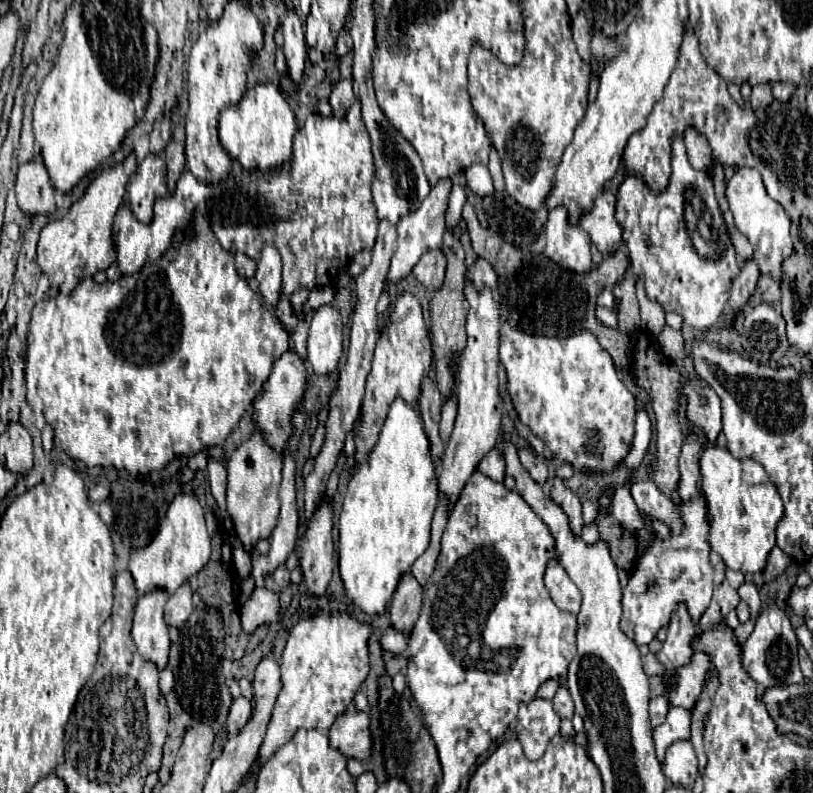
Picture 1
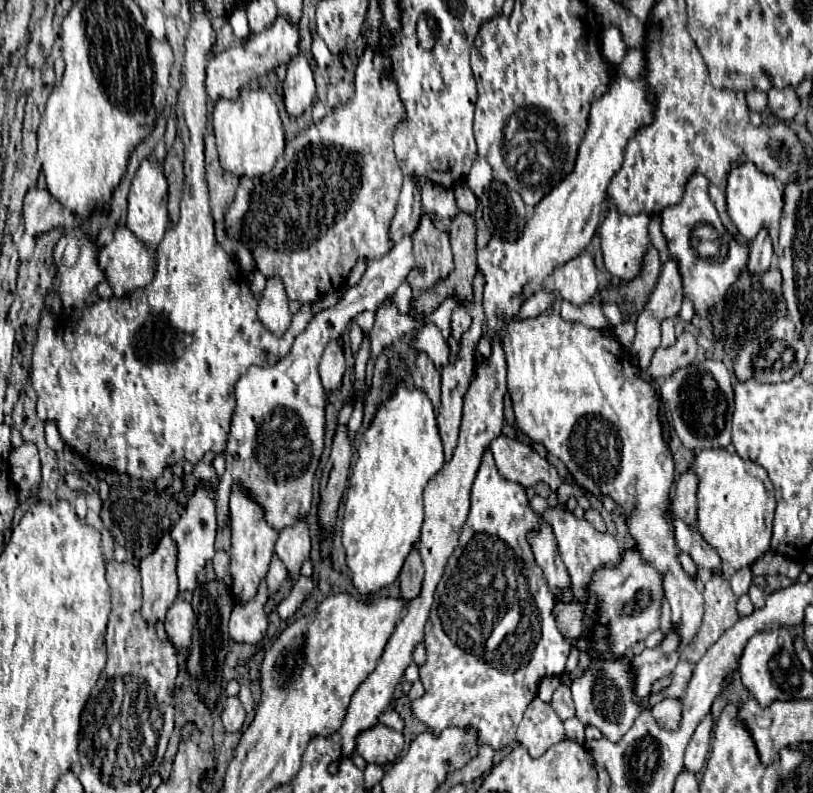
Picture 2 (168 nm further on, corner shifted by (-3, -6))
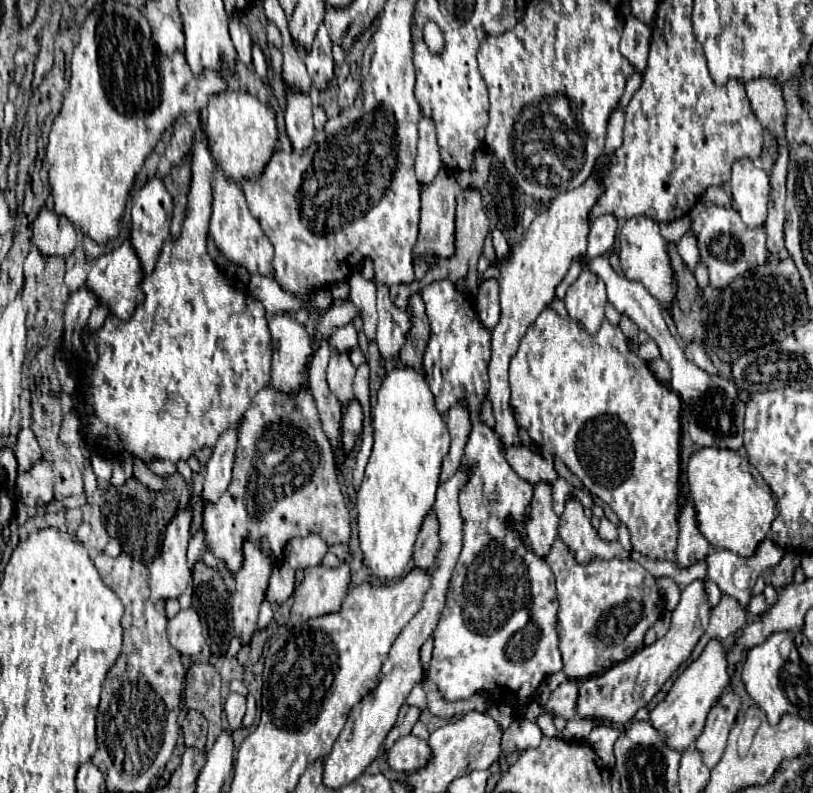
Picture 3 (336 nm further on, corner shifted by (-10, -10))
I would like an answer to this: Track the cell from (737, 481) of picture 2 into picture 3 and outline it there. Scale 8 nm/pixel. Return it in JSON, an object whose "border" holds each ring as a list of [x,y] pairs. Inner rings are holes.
{"border":[[[703,447],[695,451],[687,465],[687,479],[691,487],[691,501],[697,511],[697,523],[703,537],[721,549],[729,549],[741,557],[755,555],[761,541],[771,531],[771,523],[777,519],[777,501],[767,481],[755,471],[747,457],[731,449]]]}

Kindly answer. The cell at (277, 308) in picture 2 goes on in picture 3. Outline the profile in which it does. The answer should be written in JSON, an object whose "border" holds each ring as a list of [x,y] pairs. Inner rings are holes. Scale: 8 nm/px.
{"border":[[[273,315],[269,321],[273,337],[271,385],[277,391],[293,393],[307,383],[305,363],[311,355],[311,337],[293,315]]]}

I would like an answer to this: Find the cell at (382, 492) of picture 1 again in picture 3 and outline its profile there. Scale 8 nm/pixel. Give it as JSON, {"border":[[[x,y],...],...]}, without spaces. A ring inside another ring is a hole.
{"border":[[[409,367],[393,369],[385,375],[381,389],[377,393],[377,405],[373,407],[373,427],[375,427],[375,445],[365,467],[363,483],[357,491],[357,525],[359,525],[359,545],[363,551],[363,565],[369,567],[371,575],[383,581],[399,579],[411,561],[413,545],[417,533],[423,525],[423,519],[435,503],[435,489],[439,485],[439,471],[443,459],[449,451],[447,425],[441,413],[435,407],[435,397],[423,375]]]}

